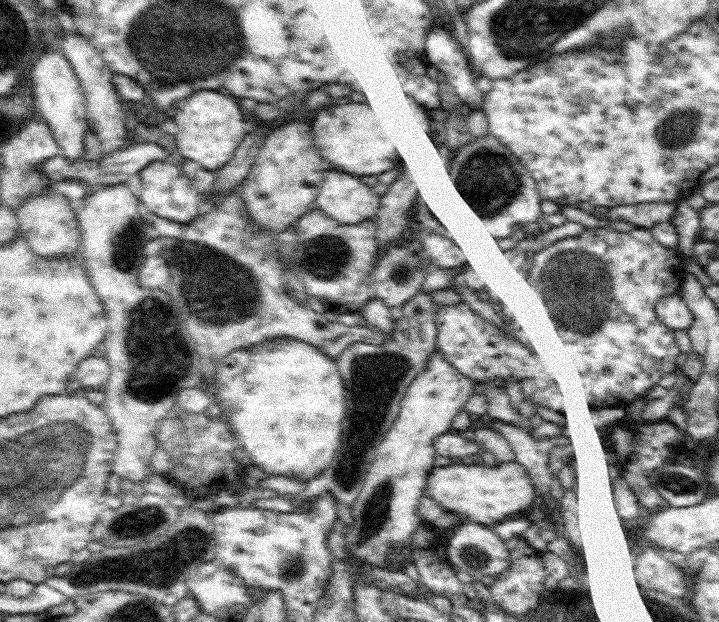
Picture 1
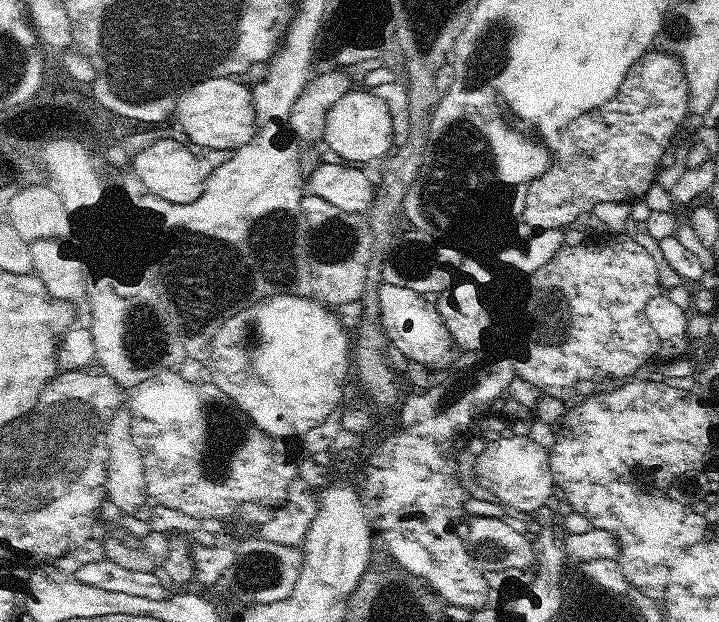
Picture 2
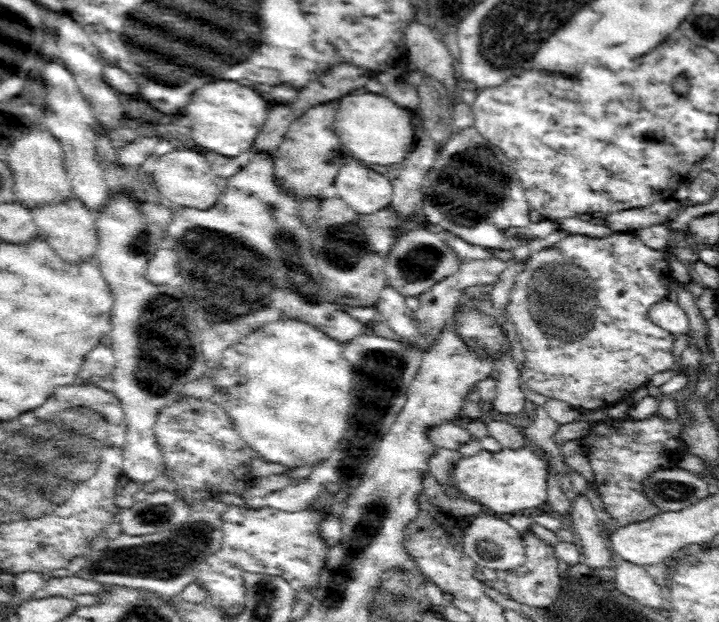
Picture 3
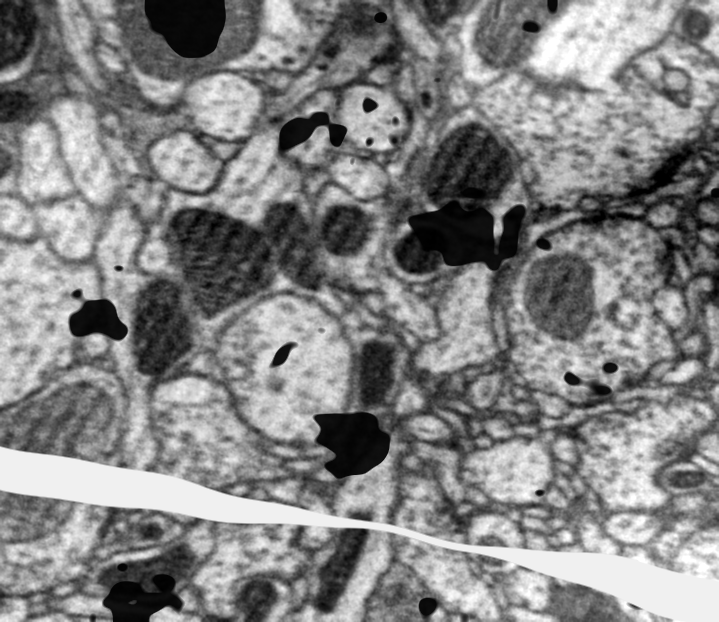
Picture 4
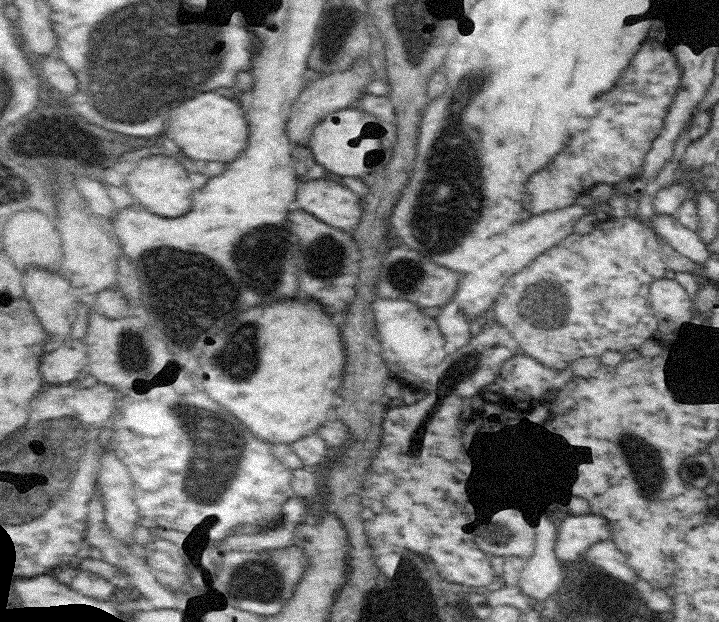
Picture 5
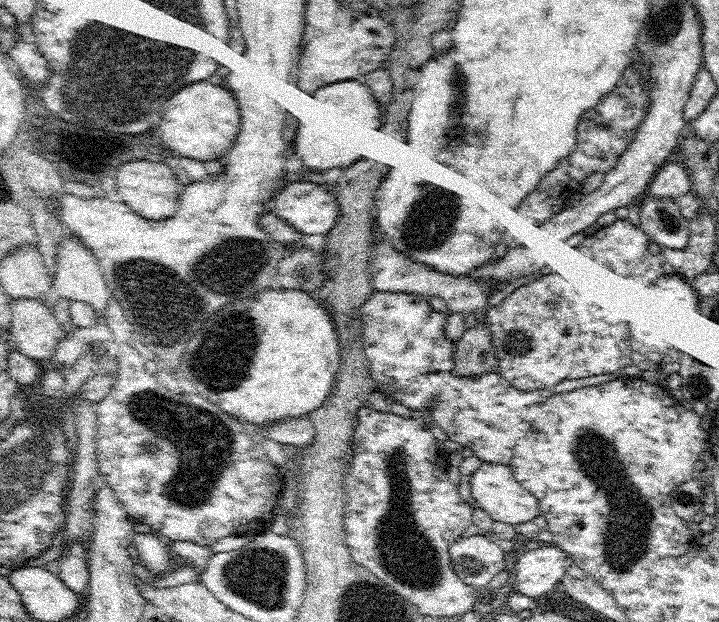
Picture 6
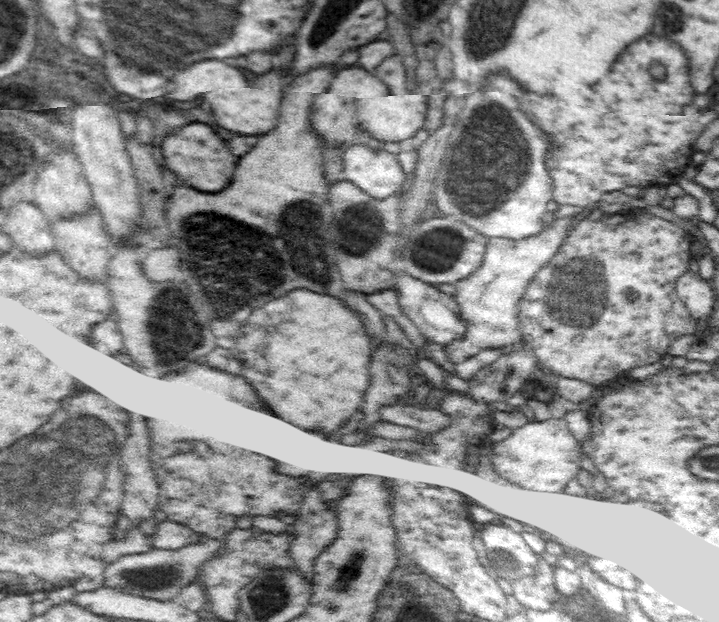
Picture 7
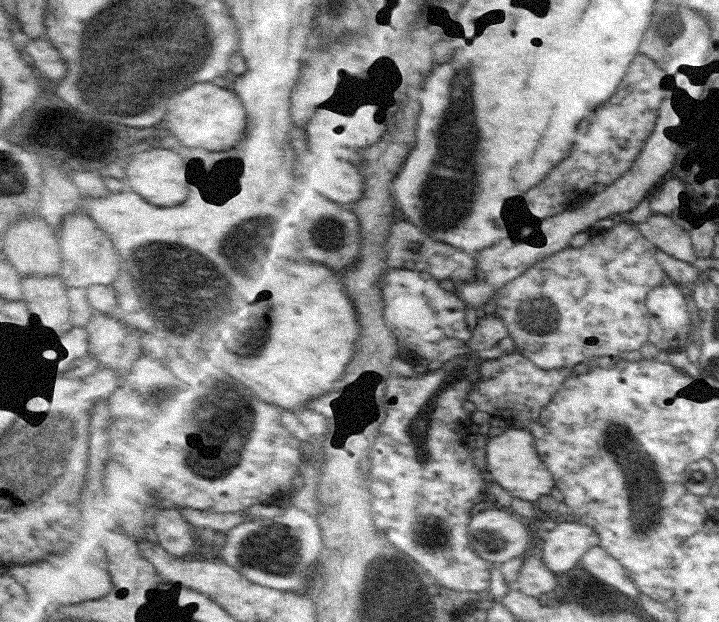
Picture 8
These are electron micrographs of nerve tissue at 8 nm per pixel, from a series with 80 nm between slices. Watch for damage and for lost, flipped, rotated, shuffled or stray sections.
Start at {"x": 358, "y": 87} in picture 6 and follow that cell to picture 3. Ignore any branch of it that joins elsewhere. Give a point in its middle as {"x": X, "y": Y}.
{"x": 373, "y": 129}

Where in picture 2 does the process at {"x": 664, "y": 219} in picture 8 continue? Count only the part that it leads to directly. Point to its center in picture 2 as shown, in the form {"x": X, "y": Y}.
{"x": 685, "y": 263}

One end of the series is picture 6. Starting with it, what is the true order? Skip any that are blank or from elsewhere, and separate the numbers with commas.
6, 8, 5, 2, 7, 4, 3, 1

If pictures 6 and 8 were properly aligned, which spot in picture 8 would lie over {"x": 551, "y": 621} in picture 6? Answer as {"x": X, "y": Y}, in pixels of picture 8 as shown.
{"x": 565, "y": 597}

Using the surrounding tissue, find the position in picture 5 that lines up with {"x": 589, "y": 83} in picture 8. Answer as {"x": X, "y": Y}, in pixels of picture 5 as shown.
{"x": 589, "y": 74}

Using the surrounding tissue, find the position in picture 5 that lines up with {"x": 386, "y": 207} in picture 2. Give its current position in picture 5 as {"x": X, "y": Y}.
{"x": 381, "y": 224}

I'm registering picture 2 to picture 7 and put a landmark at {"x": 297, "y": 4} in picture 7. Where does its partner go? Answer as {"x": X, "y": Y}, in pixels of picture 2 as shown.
{"x": 306, "y": 23}

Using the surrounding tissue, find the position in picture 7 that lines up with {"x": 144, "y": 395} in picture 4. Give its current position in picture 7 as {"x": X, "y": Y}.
{"x": 151, "y": 428}

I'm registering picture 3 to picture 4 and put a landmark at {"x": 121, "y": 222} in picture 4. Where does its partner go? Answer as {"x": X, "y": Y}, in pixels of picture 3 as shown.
{"x": 118, "y": 236}

